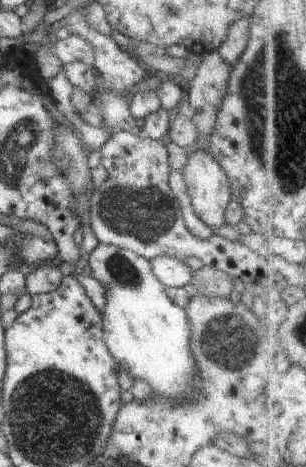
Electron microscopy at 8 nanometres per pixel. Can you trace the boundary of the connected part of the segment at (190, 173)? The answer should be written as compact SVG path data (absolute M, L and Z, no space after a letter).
M196 147L188 155L184 177L188 185L189 196L191 196L191 204L193 204L195 214L215 232L226 223L224 214L229 201L232 200L229 180L223 168L213 160L209 152Z

